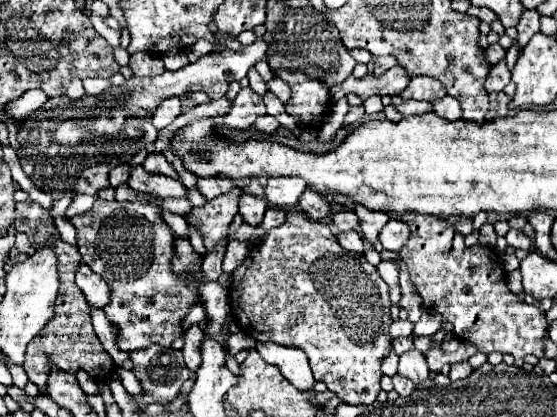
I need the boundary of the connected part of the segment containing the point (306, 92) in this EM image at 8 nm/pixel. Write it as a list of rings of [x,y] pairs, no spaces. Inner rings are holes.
[[[278,71],[292,89],[292,99],[286,105],[286,113],[296,115],[302,125],[316,125],[330,109],[330,91],[318,79],[310,79],[300,71]]]

